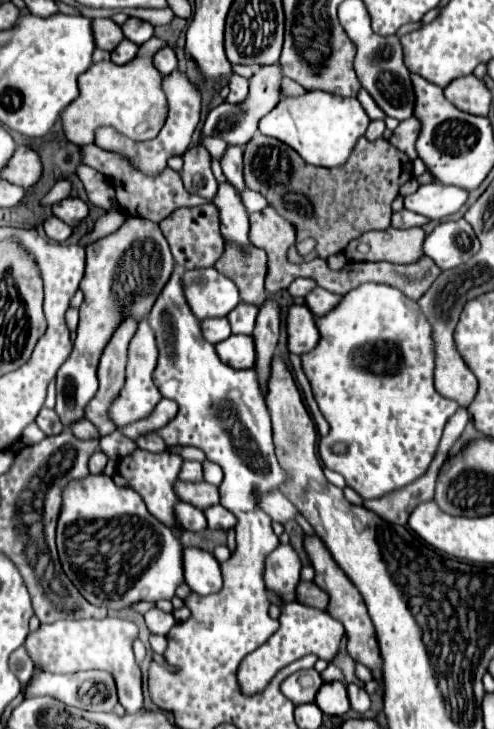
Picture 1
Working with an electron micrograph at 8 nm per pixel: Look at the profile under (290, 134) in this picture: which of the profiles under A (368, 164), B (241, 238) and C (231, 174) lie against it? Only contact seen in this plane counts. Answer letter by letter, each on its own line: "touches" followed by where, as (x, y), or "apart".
A: touches (302, 157)
B: apart
C: apart

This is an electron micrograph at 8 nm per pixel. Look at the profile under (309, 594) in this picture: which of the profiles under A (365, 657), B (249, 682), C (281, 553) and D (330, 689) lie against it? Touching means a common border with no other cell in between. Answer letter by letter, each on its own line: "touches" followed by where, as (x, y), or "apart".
A: touches (325, 592)
B: touches (310, 606)
C: touches (295, 590)
D: apart

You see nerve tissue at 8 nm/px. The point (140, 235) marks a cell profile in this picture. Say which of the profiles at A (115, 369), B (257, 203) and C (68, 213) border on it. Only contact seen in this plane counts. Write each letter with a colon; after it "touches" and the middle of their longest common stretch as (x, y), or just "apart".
A: touches (97, 368)
B: apart
C: apart

